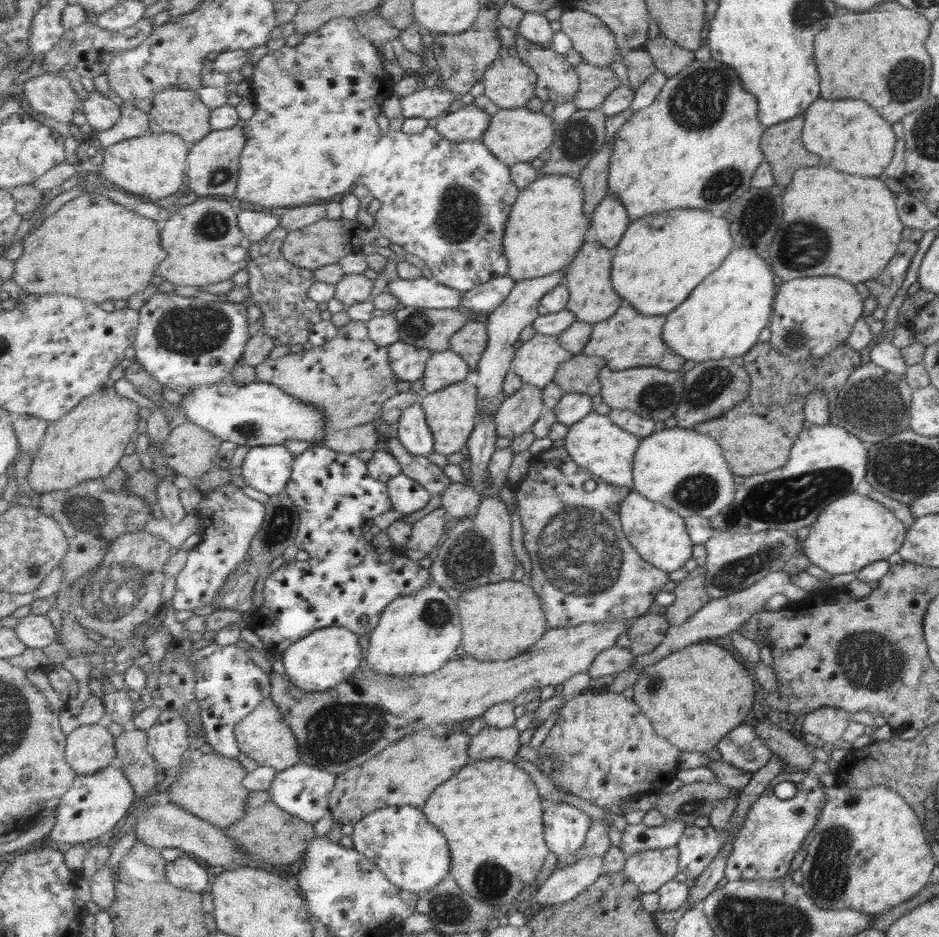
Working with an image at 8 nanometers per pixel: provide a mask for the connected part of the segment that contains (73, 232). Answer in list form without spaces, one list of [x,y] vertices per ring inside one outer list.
[[[95,191],[90,192],[90,194],[86,192],[84,195],[65,204],[55,214],[44,219],[38,229],[24,237],[24,252],[17,261],[14,261],[15,273],[13,274],[12,280],[29,294],[70,294],[78,298],[83,298],[84,300],[93,300],[96,304],[101,304],[102,302],[106,302],[106,300],[128,300],[130,296],[138,294],[138,292],[144,292],[150,286],[152,278],[156,276],[156,268],[168,258],[168,251],[162,246],[162,234],[160,232],[162,230],[160,230],[160,226],[158,226],[156,220],[146,218],[146,216],[140,216],[136,212],[130,212],[128,207],[112,201],[108,196],[100,192]]]

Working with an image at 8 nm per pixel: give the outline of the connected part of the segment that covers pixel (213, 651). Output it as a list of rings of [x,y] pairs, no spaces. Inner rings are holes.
[[[217,642],[200,649],[192,656],[191,664],[200,669],[197,702],[201,707],[200,720],[206,743],[214,747],[215,753],[224,757],[236,758],[242,754],[236,727],[252,714],[266,699],[272,697],[273,674],[266,674],[256,665],[256,658],[244,646],[221,646]]]

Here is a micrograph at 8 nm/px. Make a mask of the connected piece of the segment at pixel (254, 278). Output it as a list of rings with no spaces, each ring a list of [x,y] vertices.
[[[280,226],[264,240],[253,243],[250,252],[250,266],[247,271],[251,276],[249,287],[253,295],[244,302],[248,307],[259,306],[263,312],[263,328],[260,333],[266,333],[277,338],[279,346],[306,344],[311,340],[311,334],[316,324],[322,321],[320,304],[309,293],[313,284],[318,282],[316,272],[304,269],[290,262],[283,251],[289,230]]]

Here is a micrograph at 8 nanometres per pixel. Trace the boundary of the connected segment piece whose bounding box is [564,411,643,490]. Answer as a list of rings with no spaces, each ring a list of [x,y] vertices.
[[[594,411],[573,424],[570,434],[564,440],[565,447],[580,466],[590,469],[610,483],[635,490],[635,460],[642,438],[618,426],[610,416],[602,416]]]

